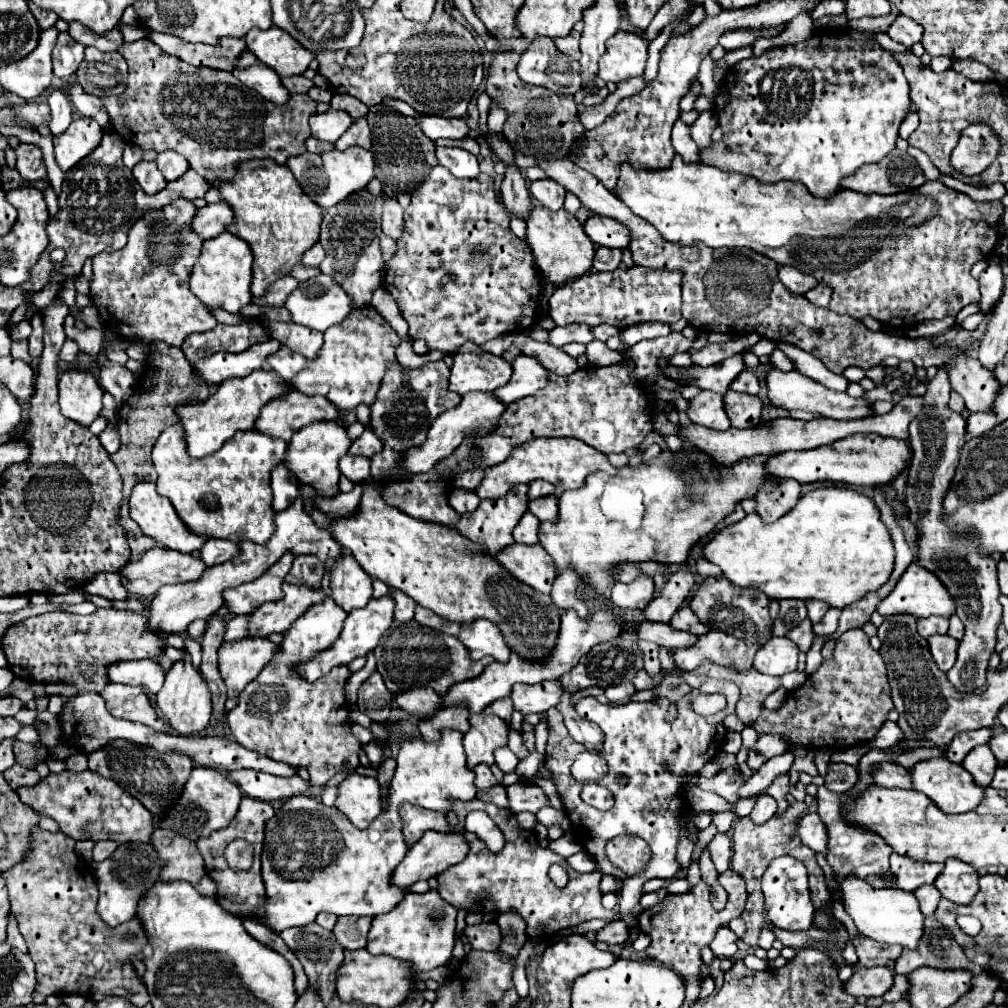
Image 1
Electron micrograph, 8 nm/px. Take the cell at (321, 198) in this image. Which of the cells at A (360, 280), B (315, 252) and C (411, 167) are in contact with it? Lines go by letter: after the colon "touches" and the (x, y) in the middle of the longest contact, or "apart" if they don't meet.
A: touches (344, 199)
B: apart
C: touches (374, 161)

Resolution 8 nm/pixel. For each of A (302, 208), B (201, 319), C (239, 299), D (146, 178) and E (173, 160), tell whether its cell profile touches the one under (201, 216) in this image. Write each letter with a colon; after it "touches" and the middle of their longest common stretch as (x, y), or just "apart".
A: touches (232, 212)
B: touches (192, 229)
C: touches (214, 236)
D: apart
E: apart

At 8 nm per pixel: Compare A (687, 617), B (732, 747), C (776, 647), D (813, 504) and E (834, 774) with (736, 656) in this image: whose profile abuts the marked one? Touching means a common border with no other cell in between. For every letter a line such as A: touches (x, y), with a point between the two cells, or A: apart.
A: touches (699, 618)
B: apart
C: touches (759, 649)
D: touches (747, 587)
E: apart

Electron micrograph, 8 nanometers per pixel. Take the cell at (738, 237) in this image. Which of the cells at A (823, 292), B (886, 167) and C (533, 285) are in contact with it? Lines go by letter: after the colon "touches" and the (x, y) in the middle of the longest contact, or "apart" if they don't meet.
A: touches (831, 288)
B: touches (879, 193)
C: apart

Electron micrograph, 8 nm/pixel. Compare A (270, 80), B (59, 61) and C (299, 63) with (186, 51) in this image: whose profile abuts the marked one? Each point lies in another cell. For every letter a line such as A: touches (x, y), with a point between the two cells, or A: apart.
A: touches (238, 60)
B: apart
C: touches (245, 44)

